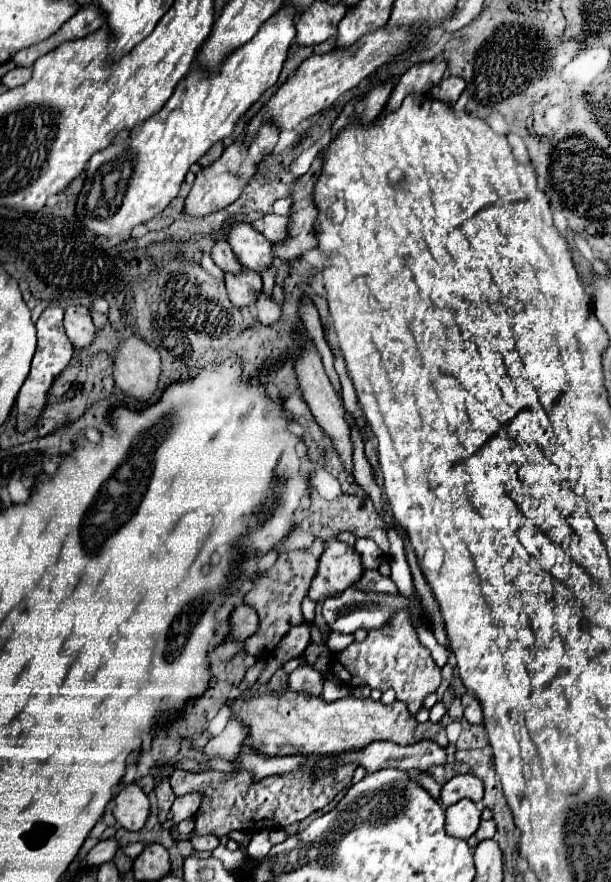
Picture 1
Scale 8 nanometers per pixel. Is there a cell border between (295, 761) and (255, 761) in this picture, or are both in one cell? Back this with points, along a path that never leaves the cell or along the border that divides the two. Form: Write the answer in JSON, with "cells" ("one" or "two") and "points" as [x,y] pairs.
{"cells":"one","points":[[269,766]]}

